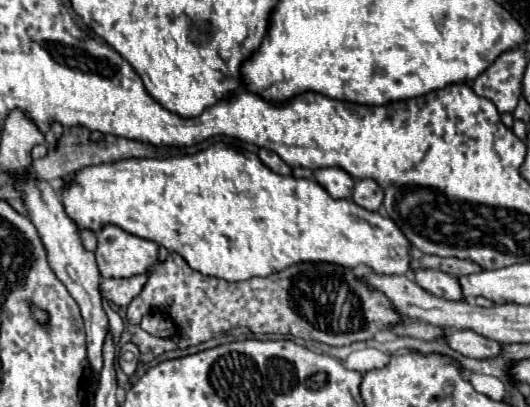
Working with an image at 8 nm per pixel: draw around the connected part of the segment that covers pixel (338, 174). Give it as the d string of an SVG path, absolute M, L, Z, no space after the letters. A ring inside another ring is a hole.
M320 168L314 172L314 180L318 184L322 184L332 198L350 198L352 196L352 188L354 188L354 180L348 172L344 172L342 168Z

